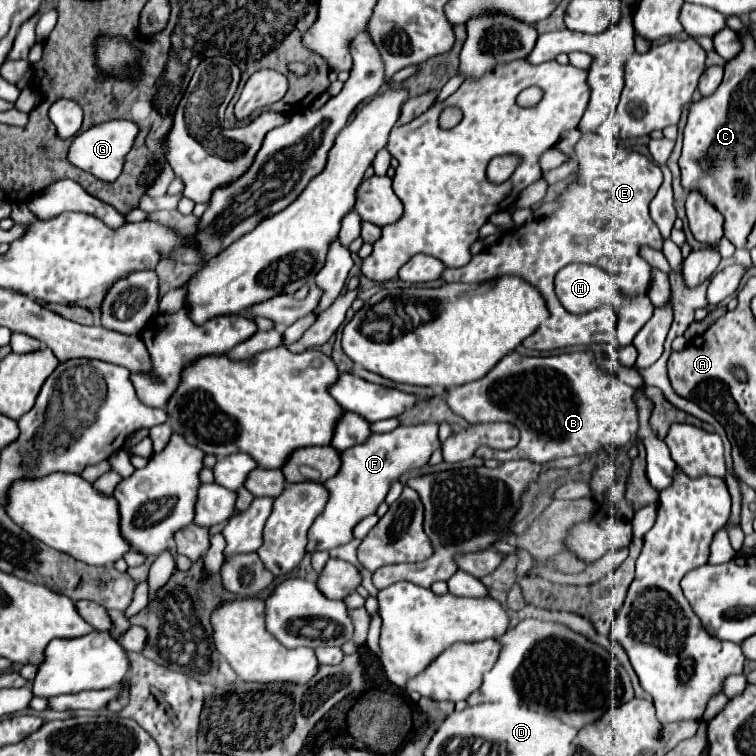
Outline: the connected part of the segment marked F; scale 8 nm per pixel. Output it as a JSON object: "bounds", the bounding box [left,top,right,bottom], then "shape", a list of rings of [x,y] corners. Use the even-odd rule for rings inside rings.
{"bounds":[306,423,440,549],"shape":[[[424,423],[424,425],[410,425],[410,427],[396,427],[390,433],[370,435],[366,443],[354,445],[340,453],[342,465],[336,477],[324,481],[322,485],[328,491],[328,501],[324,511],[316,517],[308,531],[308,545],[306,549],[334,549],[352,541],[352,529],[368,515],[376,513],[378,505],[384,501],[392,481],[400,479],[404,471],[418,469],[428,463],[434,449],[440,447],[438,441],[438,425]]]}

